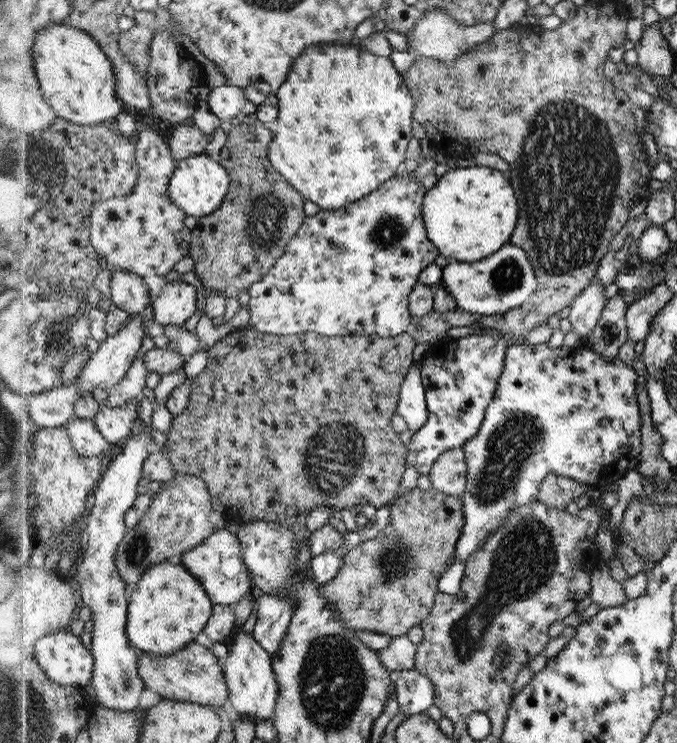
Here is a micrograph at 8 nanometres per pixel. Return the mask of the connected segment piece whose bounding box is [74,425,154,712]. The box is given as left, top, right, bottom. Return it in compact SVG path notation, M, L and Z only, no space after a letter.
M144 425L142 431L132 437L124 448L114 450L106 476L94 492L96 504L87 518L89 539L74 574L75 586L79 586L79 594L84 604L93 611L93 619L96 621L92 632L92 650L97 658L93 684L99 704L104 708L126 712L139 708L146 684L139 670L140 651L133 646L128 635L130 588L120 573L118 556L122 542L130 532L126 526L126 516L130 508L136 506L141 495L138 486L142 478L145 478L144 466L151 455L148 446L154 446L154 434Z

